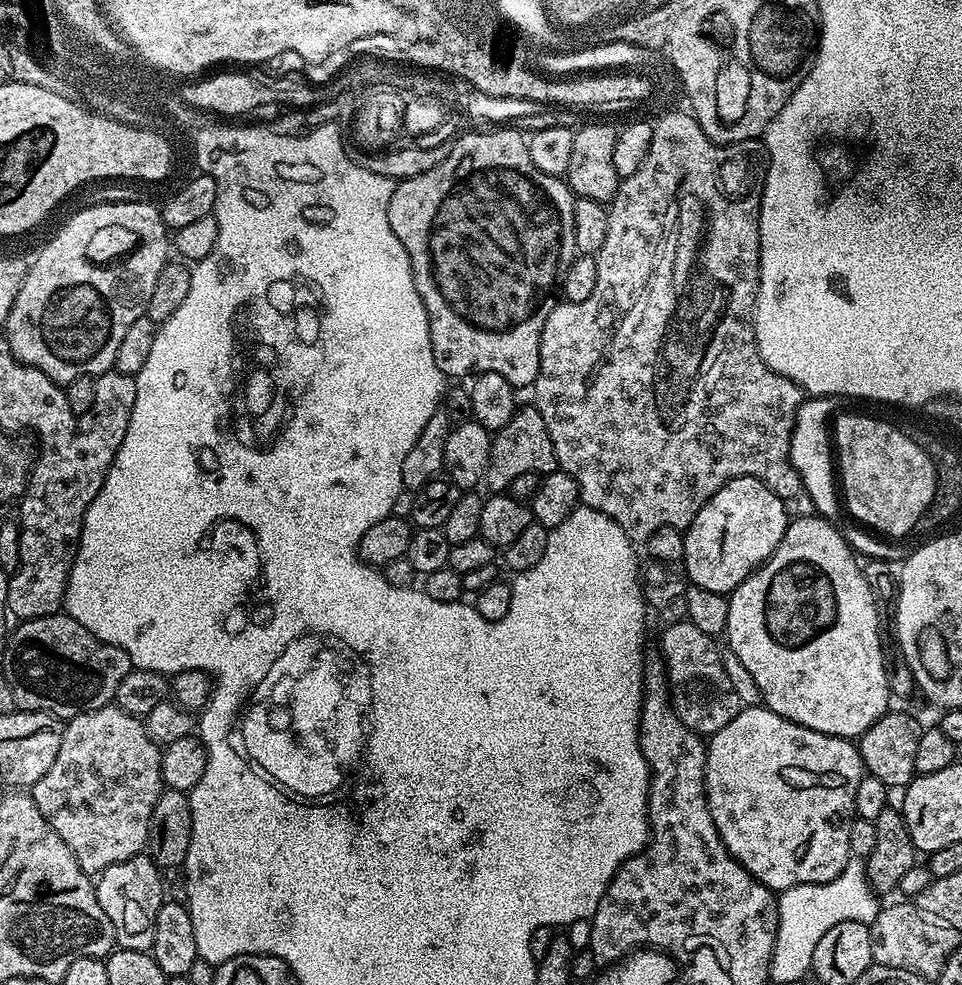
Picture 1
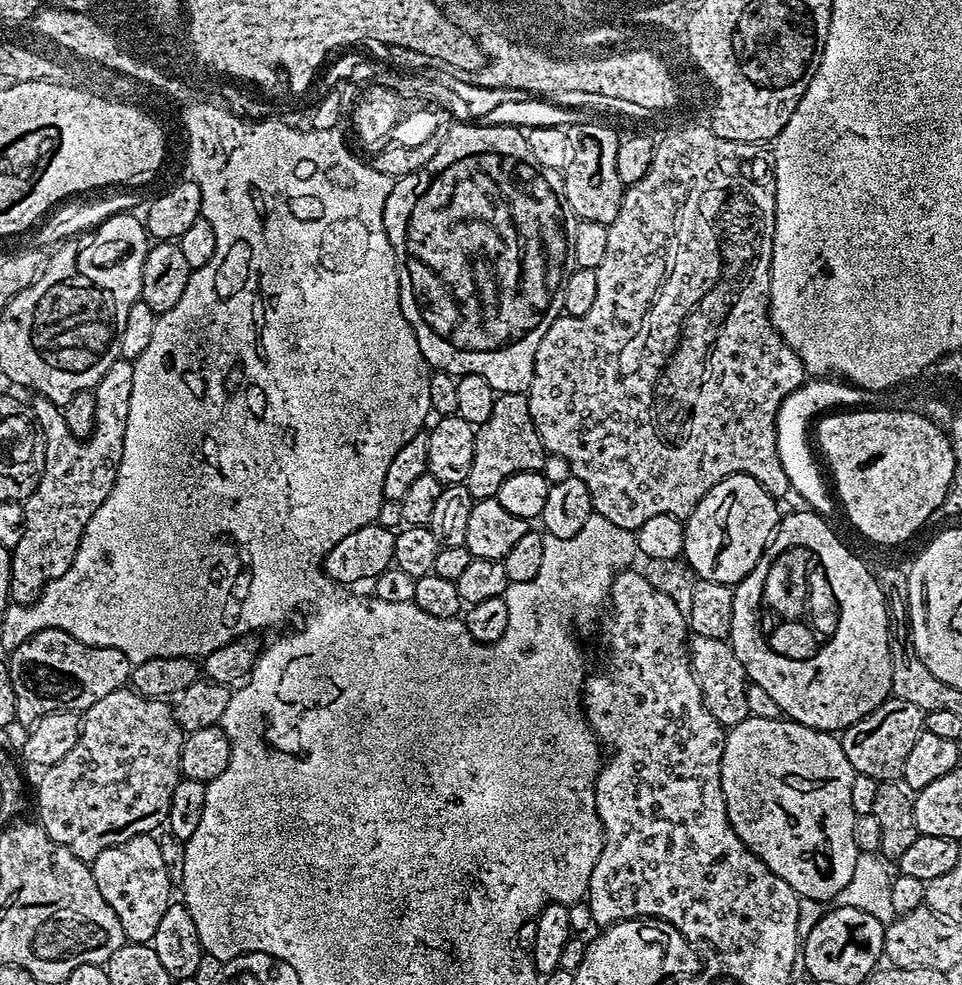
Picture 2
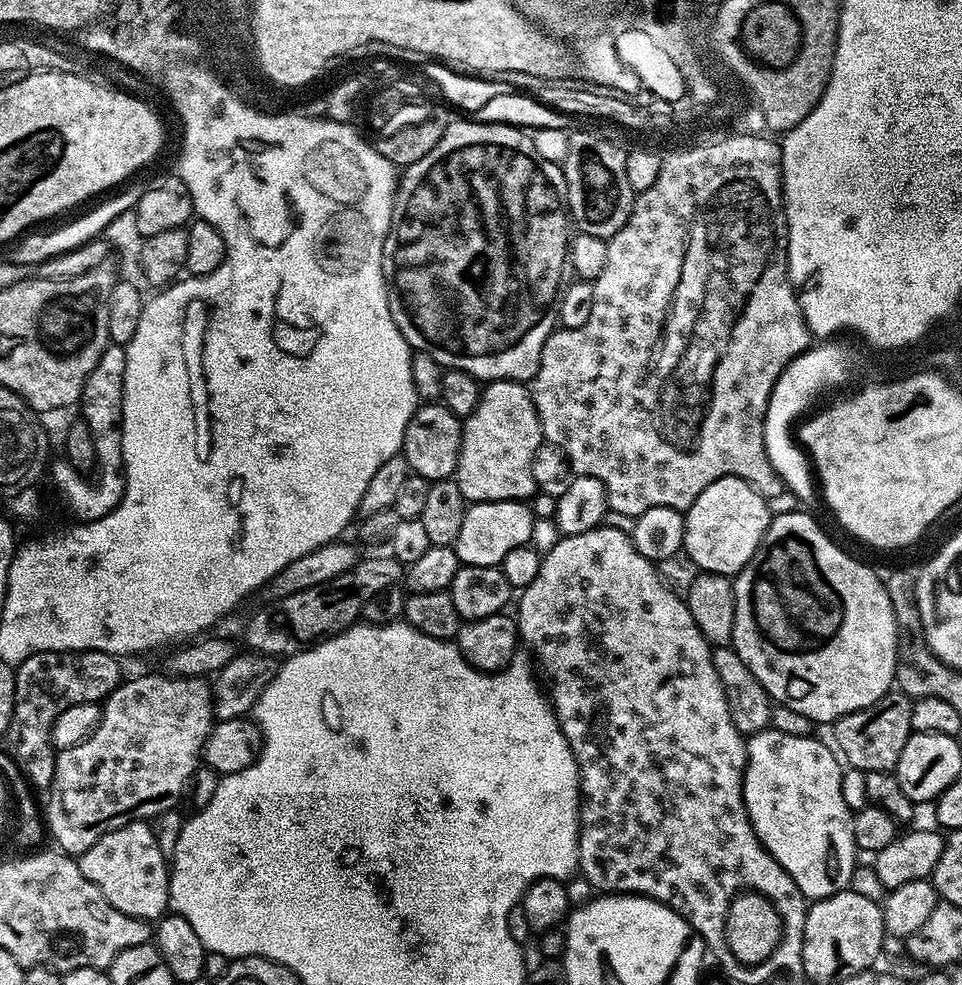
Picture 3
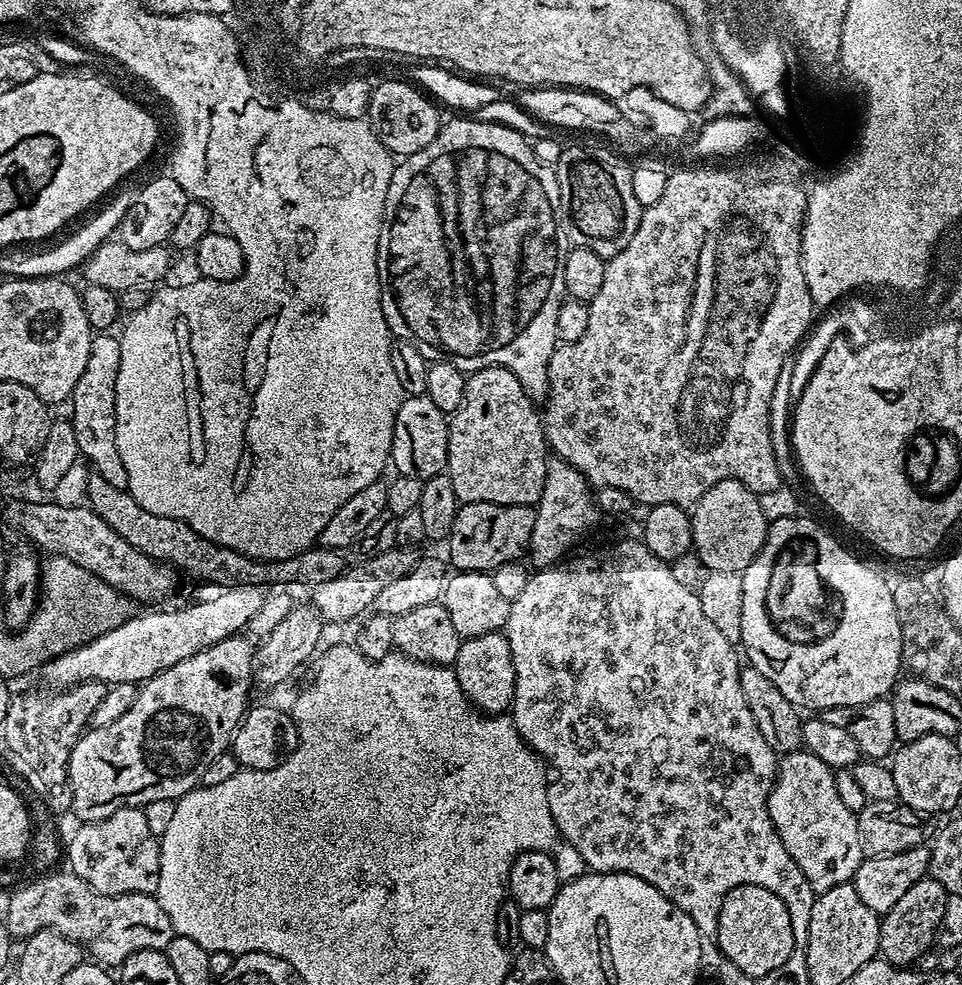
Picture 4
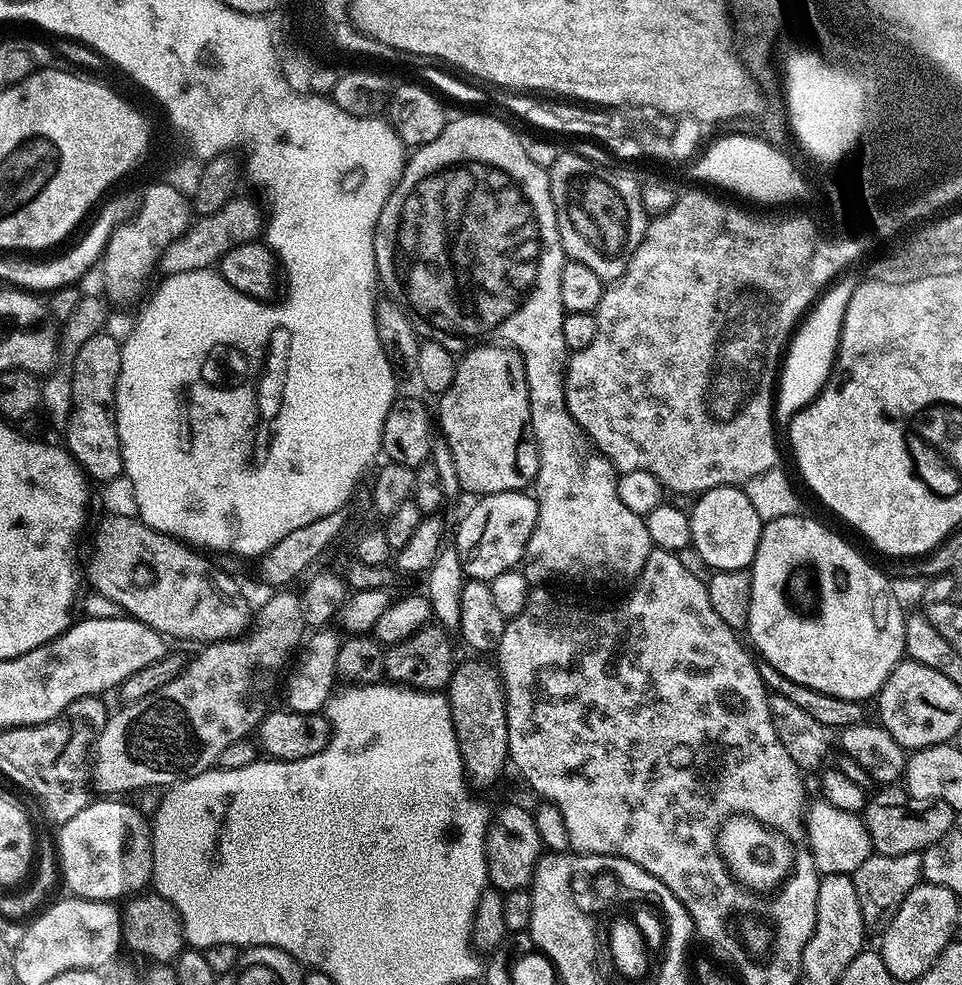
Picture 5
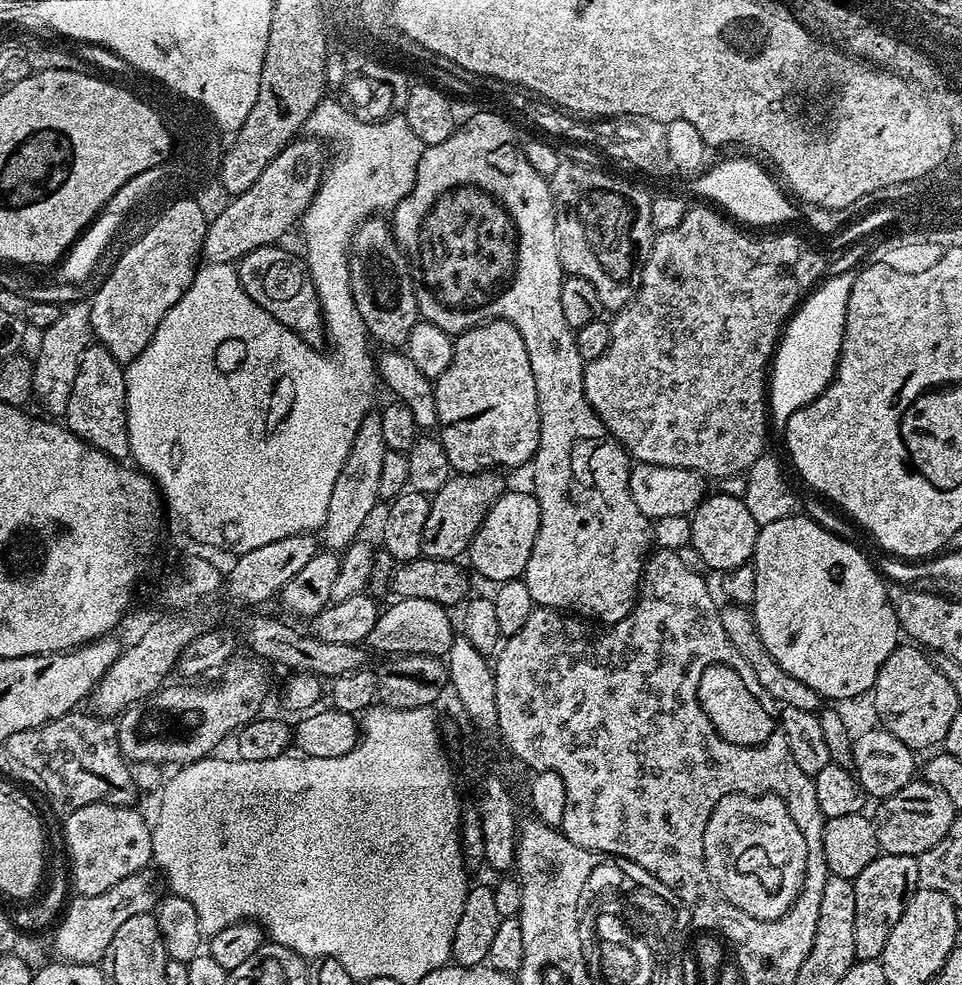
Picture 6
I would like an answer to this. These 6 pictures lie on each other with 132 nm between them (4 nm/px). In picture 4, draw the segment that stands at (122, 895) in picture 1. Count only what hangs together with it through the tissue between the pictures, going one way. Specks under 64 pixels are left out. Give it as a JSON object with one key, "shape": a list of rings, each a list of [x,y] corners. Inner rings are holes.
{"shape":[[[123,808],[114,810],[110,818],[84,822],[72,836],[72,841],[66,844],[67,867],[78,878],[82,878],[95,892],[103,896],[117,896],[131,892],[155,893],[160,877],[160,842],[157,833],[152,833],[148,825],[147,811],[144,808]]]}

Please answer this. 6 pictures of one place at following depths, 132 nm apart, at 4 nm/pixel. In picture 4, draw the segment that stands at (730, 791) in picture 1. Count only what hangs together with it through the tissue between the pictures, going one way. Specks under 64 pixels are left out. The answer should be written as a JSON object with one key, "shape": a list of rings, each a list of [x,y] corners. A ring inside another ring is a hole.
{"shape":[[[807,750],[779,757],[776,781],[768,795],[768,813],[782,846],[786,846],[790,858],[801,867],[817,893],[849,883],[856,875],[860,861],[865,859],[858,842],[856,813],[838,798],[835,771],[822,758]]]}

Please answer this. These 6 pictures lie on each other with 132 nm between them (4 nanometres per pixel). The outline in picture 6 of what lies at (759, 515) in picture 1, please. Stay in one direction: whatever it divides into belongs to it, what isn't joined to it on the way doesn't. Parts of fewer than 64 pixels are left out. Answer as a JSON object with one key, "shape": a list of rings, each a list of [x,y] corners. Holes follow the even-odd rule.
{"shape":[[[723,494],[705,495],[696,511],[691,513],[692,545],[702,554],[709,569],[720,568],[726,573],[731,568],[737,568],[749,563],[756,550],[757,524],[753,515],[744,505],[743,499],[725,496]]]}

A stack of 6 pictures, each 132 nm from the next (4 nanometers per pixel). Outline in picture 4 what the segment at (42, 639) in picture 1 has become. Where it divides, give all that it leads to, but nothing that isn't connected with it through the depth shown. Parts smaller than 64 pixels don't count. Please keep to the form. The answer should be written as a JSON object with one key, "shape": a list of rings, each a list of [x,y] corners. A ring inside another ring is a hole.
{"shape":[[[87,680],[73,684],[71,688],[53,691],[53,696],[39,696],[32,692],[29,696],[13,695],[8,702],[6,718],[2,721],[4,728],[4,748],[8,751],[8,764],[25,780],[32,784],[35,799],[41,800],[54,814],[67,813],[72,807],[72,796],[68,792],[68,759],[74,746],[80,741],[86,729],[92,723],[92,715],[98,702],[106,698],[108,685],[101,680]]]}

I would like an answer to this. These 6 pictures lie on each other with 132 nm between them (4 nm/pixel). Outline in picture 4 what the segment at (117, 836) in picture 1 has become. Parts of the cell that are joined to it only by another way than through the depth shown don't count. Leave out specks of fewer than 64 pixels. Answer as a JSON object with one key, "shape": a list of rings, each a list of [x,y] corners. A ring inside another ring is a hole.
{"shape":[[[237,634],[226,638],[222,642],[218,642],[214,646],[210,646],[206,650],[198,650],[198,654],[178,662],[178,666],[170,666],[166,670],[159,672],[154,678],[143,681],[139,685],[134,698],[134,706],[130,706],[130,710],[126,710],[126,714],[122,714],[122,718],[118,718],[115,722],[110,722],[110,726],[102,726],[101,728],[92,728],[85,731],[80,741],[74,746],[74,750],[68,759],[68,792],[72,796],[71,815],[76,815],[77,821],[91,822],[93,820],[101,820],[102,818],[110,818],[110,814],[114,814],[114,810],[144,808],[149,806],[148,804],[158,803],[159,800],[175,802],[181,796],[187,794],[187,792],[191,792],[193,788],[200,784],[200,772],[206,766],[206,762],[211,762],[213,758],[218,758],[218,754],[229,751],[232,733],[236,731],[236,727],[244,719],[244,713],[250,707],[248,695],[251,694],[252,688],[254,689],[255,671],[256,648],[253,641]]]}

